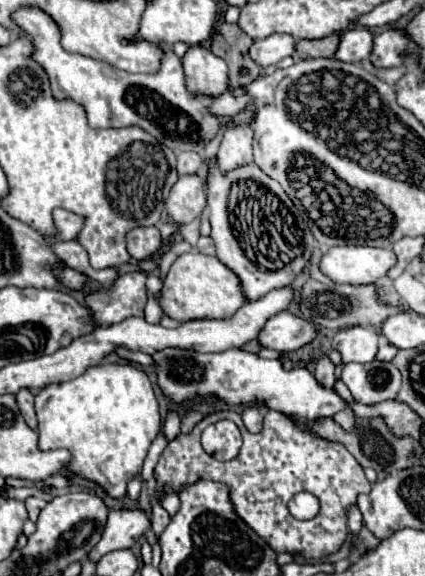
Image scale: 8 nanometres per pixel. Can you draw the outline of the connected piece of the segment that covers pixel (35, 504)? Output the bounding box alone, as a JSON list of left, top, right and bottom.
[25,498,45,522]

